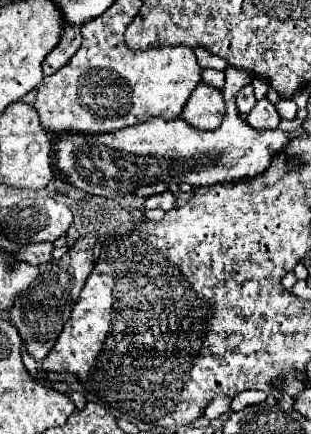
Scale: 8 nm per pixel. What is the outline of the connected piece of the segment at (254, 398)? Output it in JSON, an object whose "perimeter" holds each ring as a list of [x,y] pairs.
{"perimeter":[[[247,390],[247,392],[241,392],[237,398],[233,398],[231,402],[231,410],[241,410],[243,406],[249,406],[249,404],[259,404],[267,398],[265,392],[259,392],[259,390]]]}

